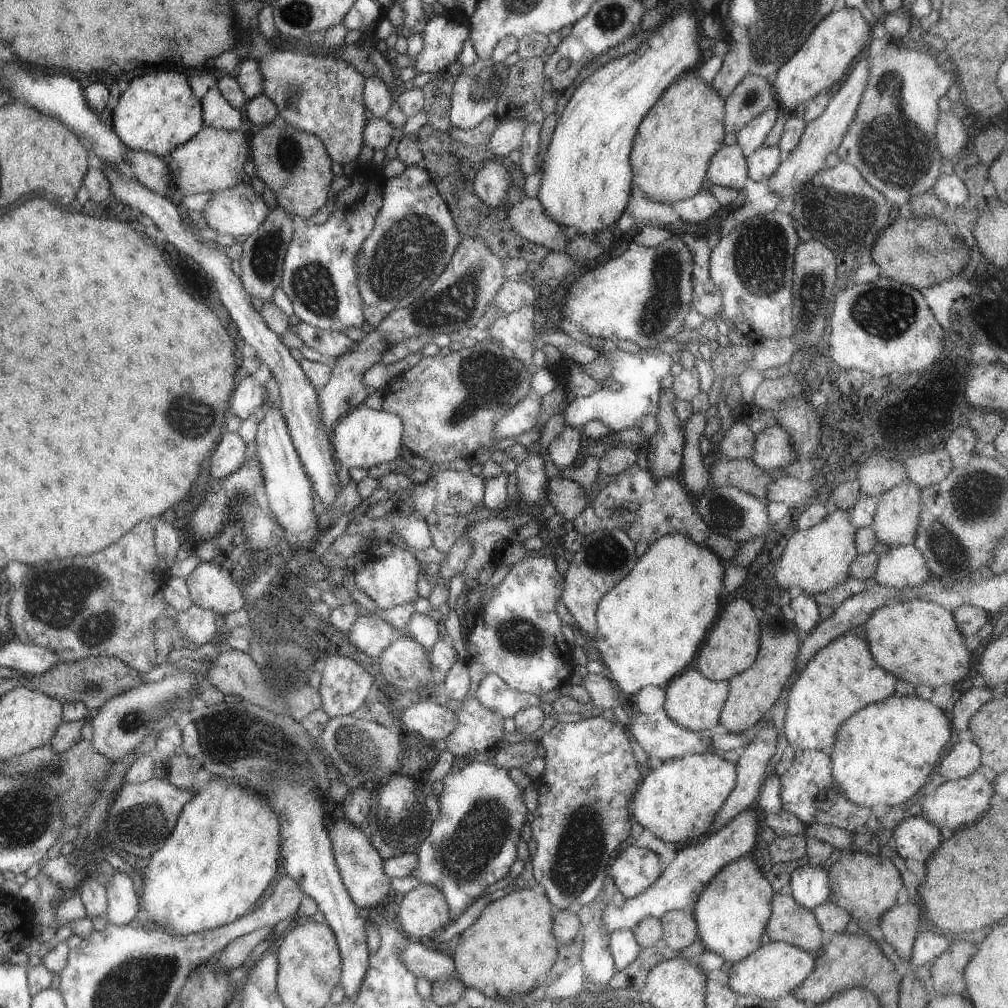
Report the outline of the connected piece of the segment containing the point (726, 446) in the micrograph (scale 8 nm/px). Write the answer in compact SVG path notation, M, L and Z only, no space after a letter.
M740 421L721 436L719 445L715 447L716 454L728 459L749 459L753 452L754 434L747 425Z

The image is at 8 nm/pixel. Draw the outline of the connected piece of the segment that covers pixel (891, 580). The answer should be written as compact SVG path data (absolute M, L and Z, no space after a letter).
M913 545L890 547L884 554L878 555L873 578L879 584L890 587L915 587L925 582L931 576L930 570L923 560L923 555Z

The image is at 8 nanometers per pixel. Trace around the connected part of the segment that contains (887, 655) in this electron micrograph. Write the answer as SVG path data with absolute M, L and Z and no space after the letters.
M909 599L875 609L862 624L862 628L865 631L864 639L868 644L869 652L878 667L911 685L937 688L941 685L953 686L958 680L969 676L974 664L971 662L972 654L963 645L963 640L967 636L976 634L979 628L990 620L992 620L990 614L973 605L962 604L949 611L945 606L931 601Z

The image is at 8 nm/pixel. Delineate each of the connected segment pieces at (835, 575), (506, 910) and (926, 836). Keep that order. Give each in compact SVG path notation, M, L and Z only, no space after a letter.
M836 509L823 520L808 529L797 529L778 558L773 572L780 589L803 592L810 597L828 591L841 584L848 576L848 566L858 553L854 536L856 528L851 524L847 511Z
M534 888L509 891L499 900L487 903L476 920L452 942L449 954L454 974L465 986L496 1001L527 992L555 962L555 940L557 947L569 944L579 926L578 918L569 910L558 911L553 917L551 905L541 891Z
M905 815L892 831L892 844L902 859L924 863L941 841L940 829L920 817Z

